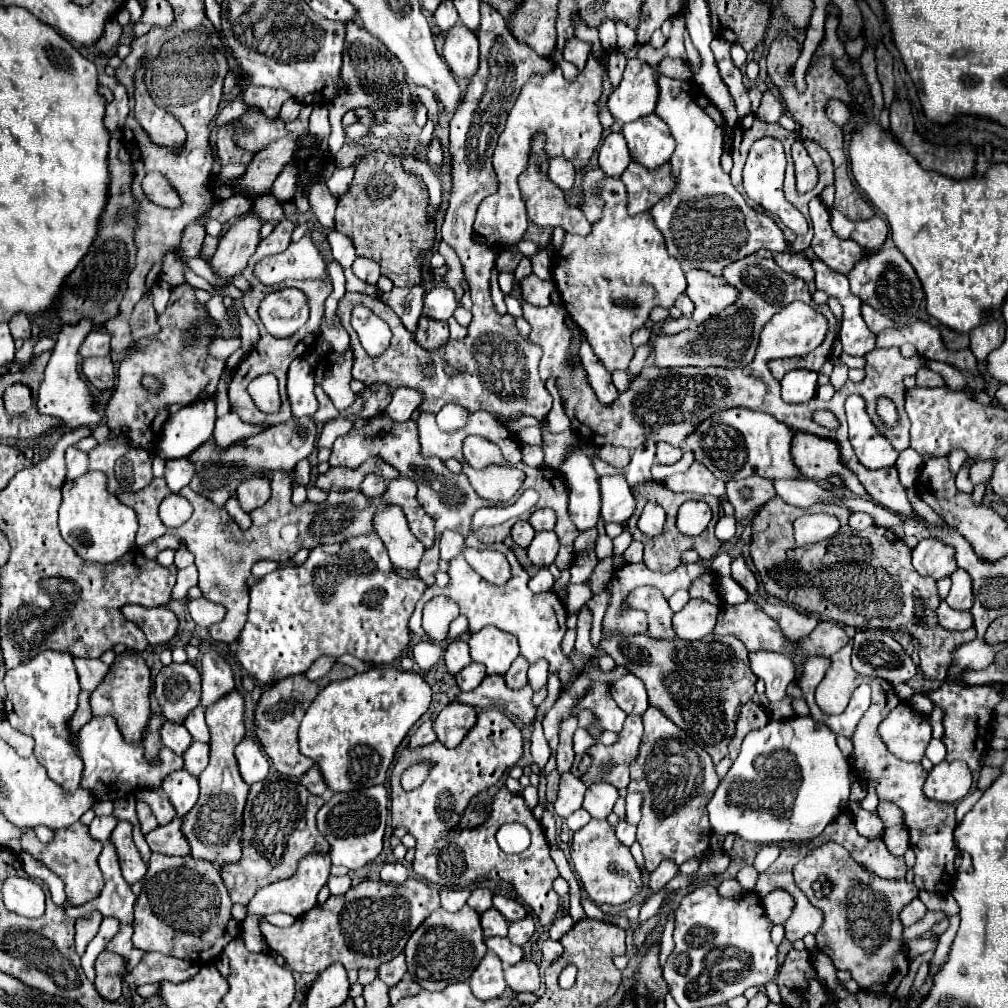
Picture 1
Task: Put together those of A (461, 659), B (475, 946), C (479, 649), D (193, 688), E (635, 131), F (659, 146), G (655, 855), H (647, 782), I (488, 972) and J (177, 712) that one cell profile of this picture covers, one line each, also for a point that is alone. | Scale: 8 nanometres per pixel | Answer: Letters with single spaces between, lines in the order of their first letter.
A
B
C
D J
E F
G H
I

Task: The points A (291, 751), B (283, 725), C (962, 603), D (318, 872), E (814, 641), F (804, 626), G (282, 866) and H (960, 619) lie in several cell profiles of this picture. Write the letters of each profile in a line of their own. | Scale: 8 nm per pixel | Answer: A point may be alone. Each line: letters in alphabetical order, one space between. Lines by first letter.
A B
C
D
E
F
G
H

